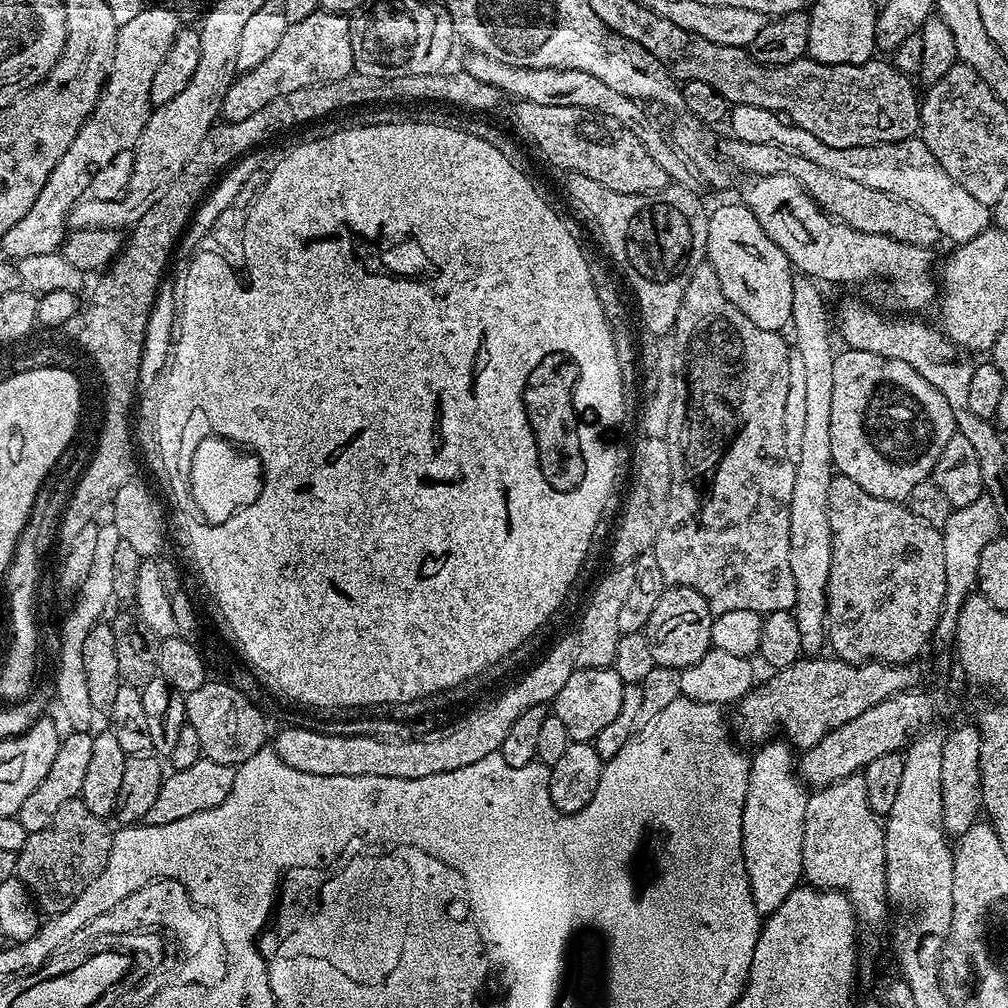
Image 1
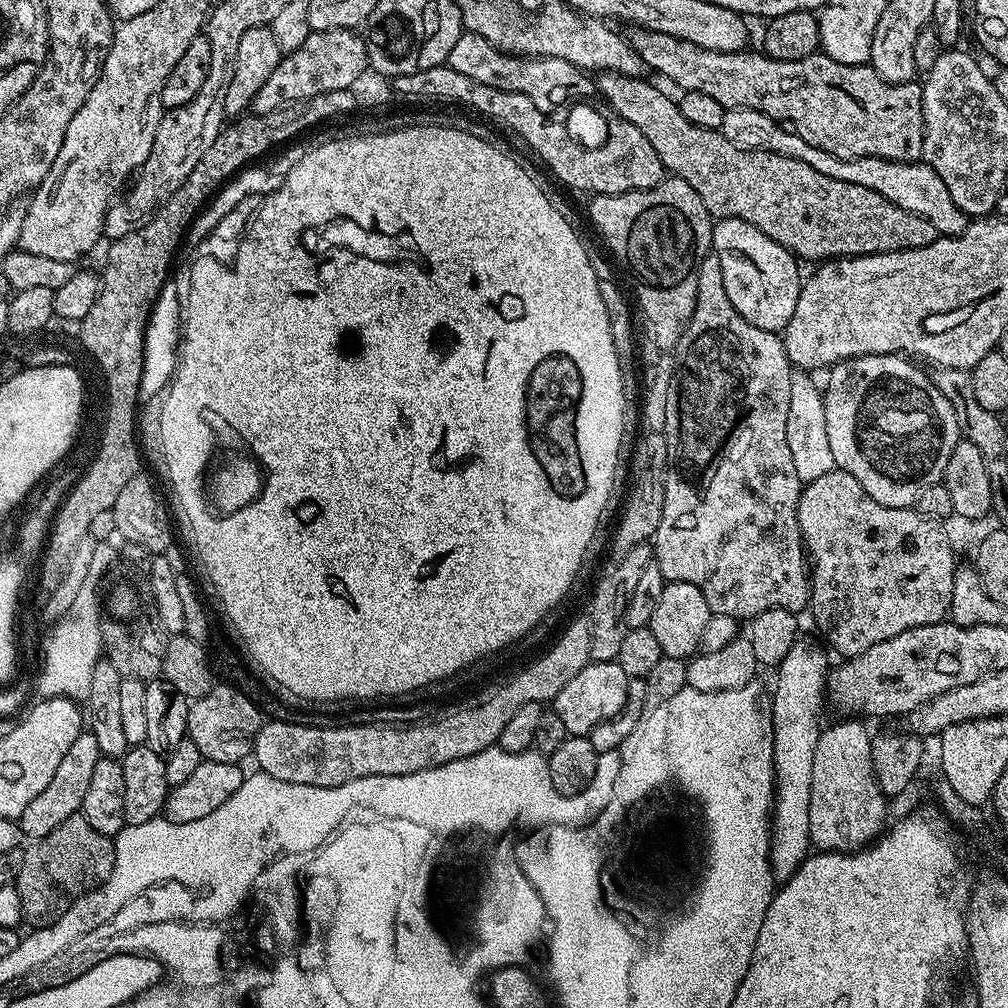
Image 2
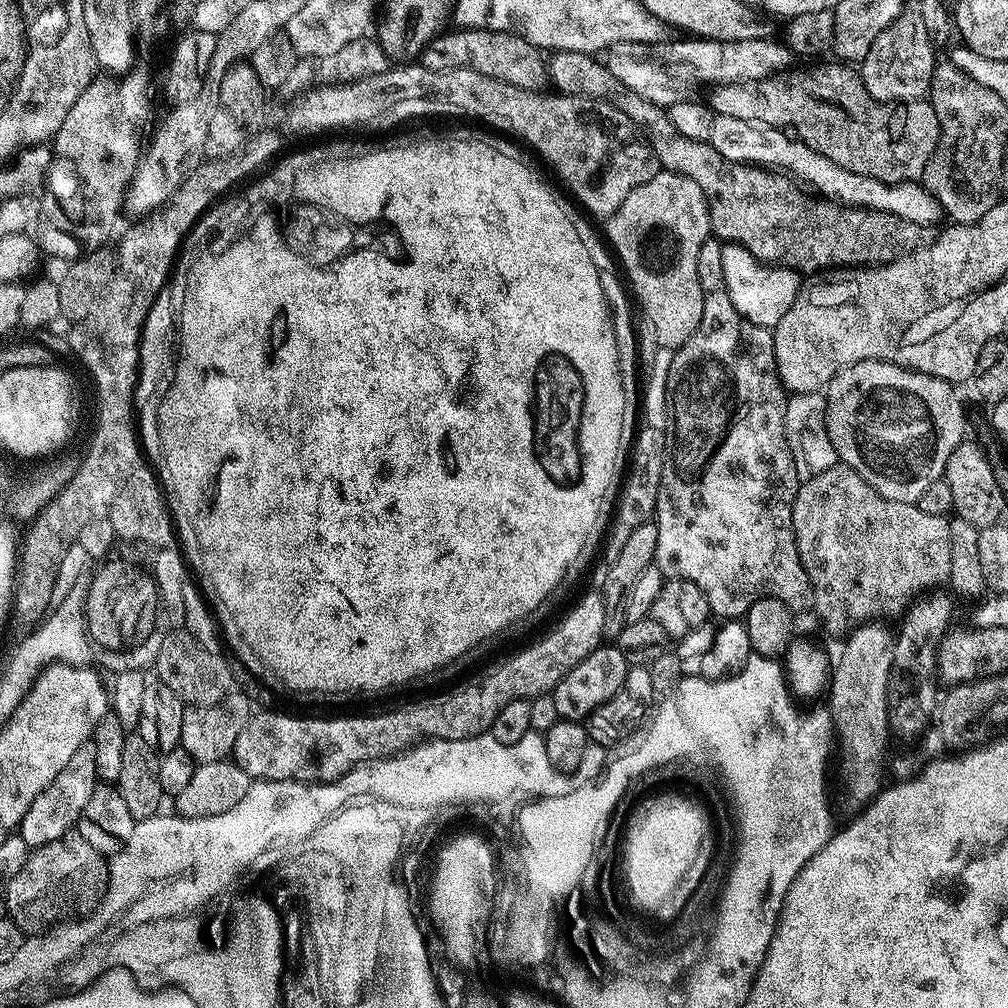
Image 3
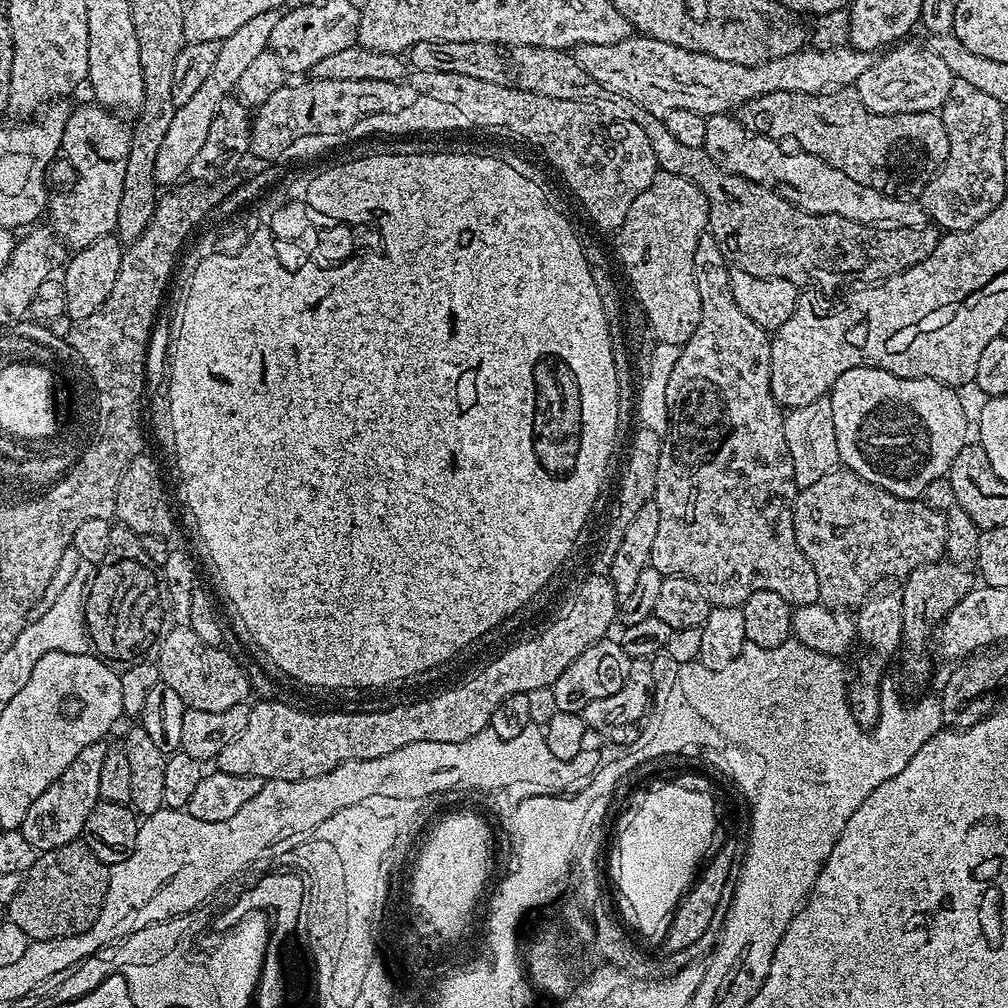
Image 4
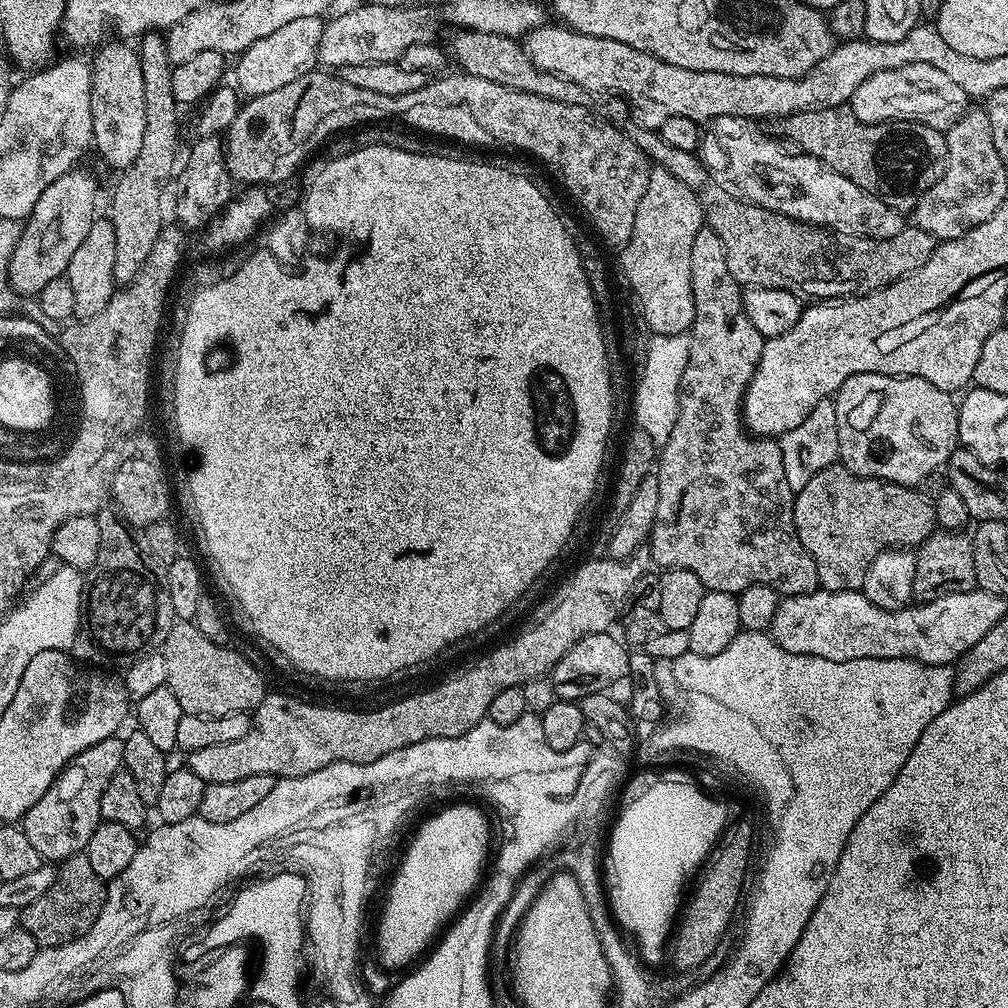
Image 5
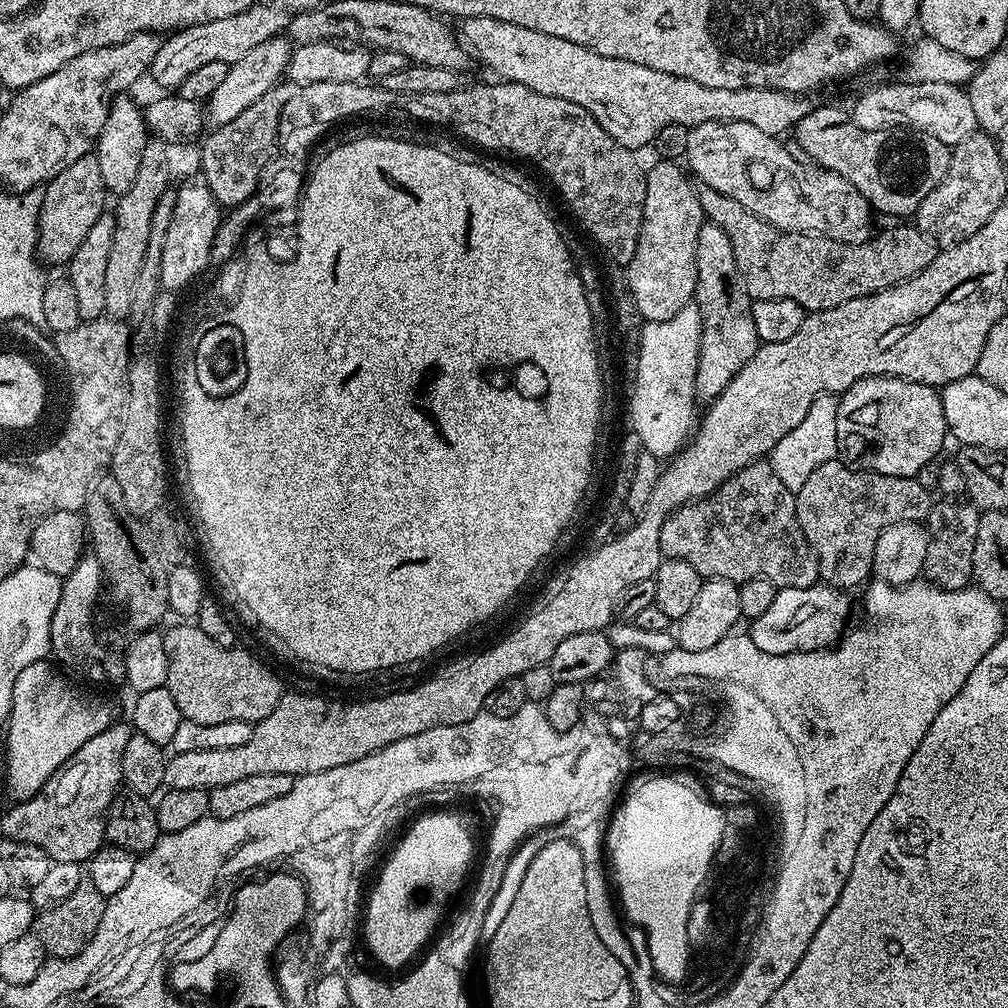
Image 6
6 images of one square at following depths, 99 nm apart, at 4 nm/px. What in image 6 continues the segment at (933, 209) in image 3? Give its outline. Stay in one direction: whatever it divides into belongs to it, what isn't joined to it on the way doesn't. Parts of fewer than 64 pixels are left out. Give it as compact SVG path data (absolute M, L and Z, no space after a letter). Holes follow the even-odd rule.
M750 122L697 124L689 131L686 164L691 175L703 187L718 190L718 194L734 198L734 202L742 202L746 210L784 232L809 232L811 236L825 236L843 244L861 244L872 239L874 235L874 209L857 188L850 186L850 182L846 182L846 178L838 174L819 166L809 167L807 163L790 158L777 137L762 134L762 130L758 130L758 126L750 126Z

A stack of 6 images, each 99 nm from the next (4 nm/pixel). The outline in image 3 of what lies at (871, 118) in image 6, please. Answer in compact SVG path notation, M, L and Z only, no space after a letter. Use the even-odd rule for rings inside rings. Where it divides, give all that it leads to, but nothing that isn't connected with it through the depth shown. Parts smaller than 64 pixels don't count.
M918 6L905 7L870 46L870 54L859 65L858 71L864 79L870 98L887 104L918 100L929 95L932 87L932 75L938 63L937 49L933 47L923 17Z

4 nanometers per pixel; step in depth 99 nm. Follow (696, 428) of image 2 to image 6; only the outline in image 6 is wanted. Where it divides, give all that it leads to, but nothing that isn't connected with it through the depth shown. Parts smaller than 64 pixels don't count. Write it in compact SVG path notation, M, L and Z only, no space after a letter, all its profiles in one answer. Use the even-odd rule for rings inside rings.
M705 222L702 230L698 230L694 303L704 323L696 371L696 399L711 402L726 390L726 386L730 386L734 374L754 358L762 343L758 330L754 330L752 300L740 281L730 238L726 238L726 230L722 230L722 226L711 222ZM771 463L747 464L738 470L718 490L701 500L683 504L675 512L668 513L662 522L660 551L669 560L690 562L694 570L705 580L726 578L736 584L745 584L750 578L767 578L776 589L805 588L820 580L820 567L812 546L802 534L796 517L796 498L793 492L782 486L782 478L774 474Z

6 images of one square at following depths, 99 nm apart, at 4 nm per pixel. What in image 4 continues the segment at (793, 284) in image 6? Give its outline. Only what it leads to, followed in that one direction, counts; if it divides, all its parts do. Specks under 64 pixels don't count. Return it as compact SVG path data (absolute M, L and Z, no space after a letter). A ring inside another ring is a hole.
M641 111L638 119L642 130L646 130L646 138L650 138L650 146L654 146L654 158L657 165L663 171L670 174L678 174L682 178L686 178L690 182L694 182L702 190L702 194L708 200L708 226L707 231L716 239L718 246L723 250L725 256L736 268L746 270L746 274L754 274L758 278L782 278L786 282L794 282L797 286L808 286L812 279L815 278L819 272L845 272L848 276L857 276L857 281L860 282L879 282L887 280L889 276L898 274L902 270L906 270L910 266L918 266L918 262L922 262L930 254L934 254L934 246L938 246L940 237L942 235L941 229L937 228L935 224L929 222L923 224L921 228L894 228L891 226L873 226L870 224L863 224L862 222L854 222L850 218L842 218L838 214L814 214L799 208L797 204L792 204L785 196L780 195L775 188L768 188L765 184L755 184L753 180L747 180L741 176L731 176L729 172L721 172L720 167L717 166L710 158L710 154L706 154L703 148L695 148L694 146L685 146L684 143L678 142L674 135L664 125L663 119L655 116L653 112Z

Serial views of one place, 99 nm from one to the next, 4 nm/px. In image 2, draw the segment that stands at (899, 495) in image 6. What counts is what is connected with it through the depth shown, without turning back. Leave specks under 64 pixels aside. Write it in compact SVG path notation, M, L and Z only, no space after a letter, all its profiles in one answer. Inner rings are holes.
M833 470L822 474L822 478L814 478L810 483L803 485L800 490L800 501L798 502L798 526L800 527L800 539L804 541L805 549L810 553L810 613L816 619L816 624L820 627L819 635L823 637L829 645L833 644L838 651L841 652L841 657L851 658L862 654L866 650L870 650L870 646L878 646L878 642L886 642L886 638L894 638L898 634L902 634L906 630L914 630L918 626L930 626L931 624L939 624L945 619L950 613L950 602L952 601L952 591L954 590L954 574L956 573L958 567L958 559L952 553L952 540L948 537L948 532L944 529L945 525L938 520L931 520L926 518L922 514L918 514L915 510L915 507L911 508L891 508L890 506L882 506L878 502L874 502L874 498L870 498L870 494L866 494L866 490L862 490L862 482L858 482L858 478L854 478L854 474L849 472L842 472L839 470Z

